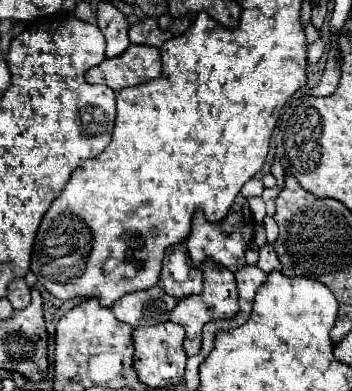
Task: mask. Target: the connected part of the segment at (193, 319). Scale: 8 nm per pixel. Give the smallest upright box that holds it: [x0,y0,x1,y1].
[169,261,239,355]

